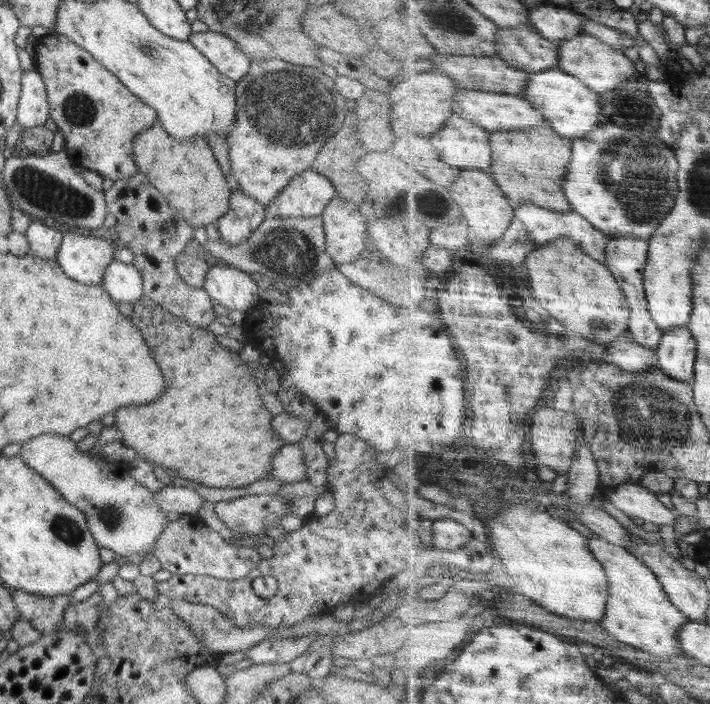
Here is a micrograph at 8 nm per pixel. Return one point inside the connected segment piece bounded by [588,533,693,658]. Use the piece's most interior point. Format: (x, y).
(640, 612)

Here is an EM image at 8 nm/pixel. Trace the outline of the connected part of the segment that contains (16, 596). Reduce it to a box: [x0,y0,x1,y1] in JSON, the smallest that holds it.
[13,589,70,634]

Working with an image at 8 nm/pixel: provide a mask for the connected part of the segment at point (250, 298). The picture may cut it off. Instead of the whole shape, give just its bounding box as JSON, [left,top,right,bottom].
[204,264,258,312]

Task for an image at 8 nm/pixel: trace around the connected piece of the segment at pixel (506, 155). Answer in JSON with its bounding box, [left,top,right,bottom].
[492,126,572,212]

